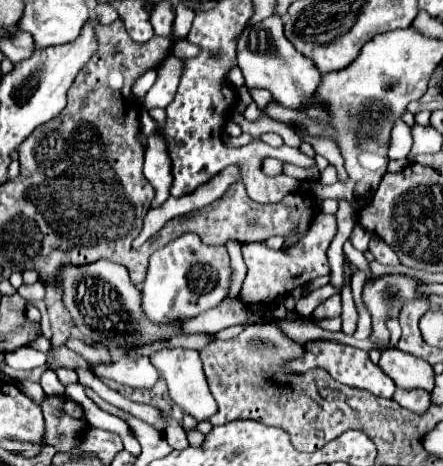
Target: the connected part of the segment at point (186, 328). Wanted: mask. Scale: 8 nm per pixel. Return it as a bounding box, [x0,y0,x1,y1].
[182,297,247,335]

